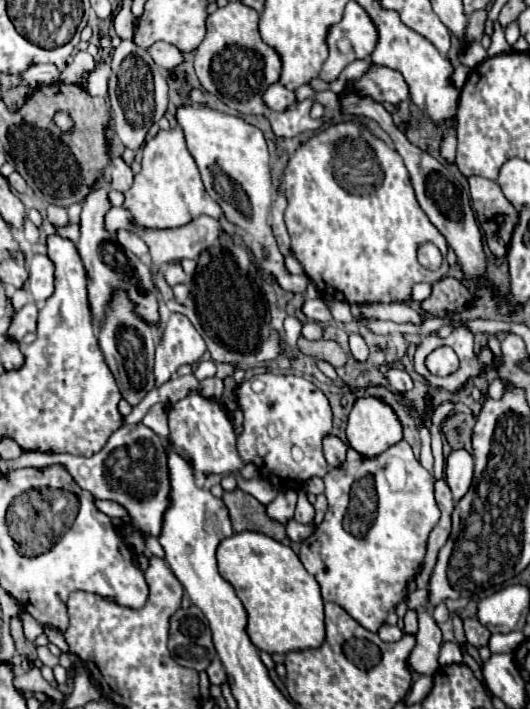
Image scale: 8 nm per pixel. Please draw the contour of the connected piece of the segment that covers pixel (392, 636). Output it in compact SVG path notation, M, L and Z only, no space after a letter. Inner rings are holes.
M384 623L384 625L378 629L378 635L380 635L380 639L382 639L382 641L392 643L392 641L398 641L404 633L402 633L396 625L388 625L388 623Z

